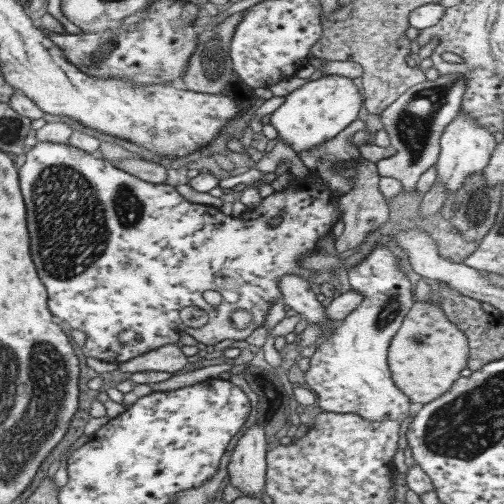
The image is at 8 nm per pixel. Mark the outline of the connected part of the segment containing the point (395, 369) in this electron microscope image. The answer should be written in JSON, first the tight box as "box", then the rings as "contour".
{"box":[387,302,470,404],"contour":[[[415,302],[404,317],[396,336],[390,341],[387,354],[392,380],[400,388],[400,392],[404,392],[411,403],[426,404],[443,395],[460,378],[460,371],[468,364],[470,346],[467,337],[446,316],[440,303]]]}

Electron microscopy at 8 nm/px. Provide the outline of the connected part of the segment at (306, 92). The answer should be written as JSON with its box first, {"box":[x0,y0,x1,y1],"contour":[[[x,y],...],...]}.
{"box":[269,76,364,153],"contour":[[[323,76],[290,92],[284,104],[270,116],[269,124],[278,131],[278,138],[284,140],[284,144],[288,144],[295,153],[310,152],[338,136],[357,119],[364,102],[362,94],[353,80],[346,76]]]}

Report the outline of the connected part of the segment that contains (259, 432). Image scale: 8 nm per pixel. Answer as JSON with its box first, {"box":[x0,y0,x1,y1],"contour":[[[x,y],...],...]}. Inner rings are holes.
{"box":[227,423,266,496],"contour":[[[256,423],[250,426],[236,442],[228,460],[227,478],[231,484],[248,496],[265,489],[266,484],[266,432]]]}

